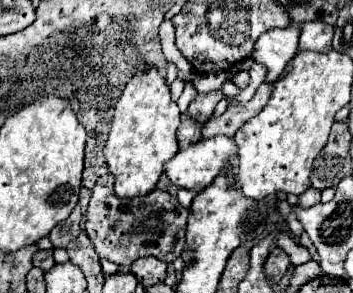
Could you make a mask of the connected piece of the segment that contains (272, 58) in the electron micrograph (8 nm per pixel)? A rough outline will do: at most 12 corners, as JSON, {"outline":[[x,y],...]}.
{"outline":[[297,23],[257,39],[253,59],[267,69],[267,83],[295,57]]}

